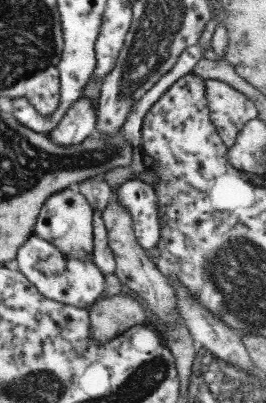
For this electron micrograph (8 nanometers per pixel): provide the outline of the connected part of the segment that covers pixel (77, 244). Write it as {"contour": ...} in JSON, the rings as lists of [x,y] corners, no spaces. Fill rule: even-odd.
{"contour":[[[66,188],[44,202],[32,234],[44,238],[44,242],[50,242],[68,258],[92,262],[92,216],[94,212],[90,210],[86,198],[80,192],[70,192]]]}

